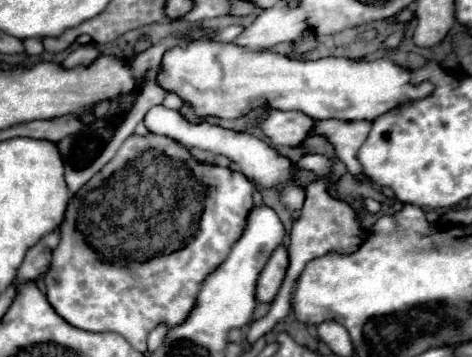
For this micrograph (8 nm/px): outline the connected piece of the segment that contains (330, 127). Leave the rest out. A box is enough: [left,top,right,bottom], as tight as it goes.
[312,119,370,179]

